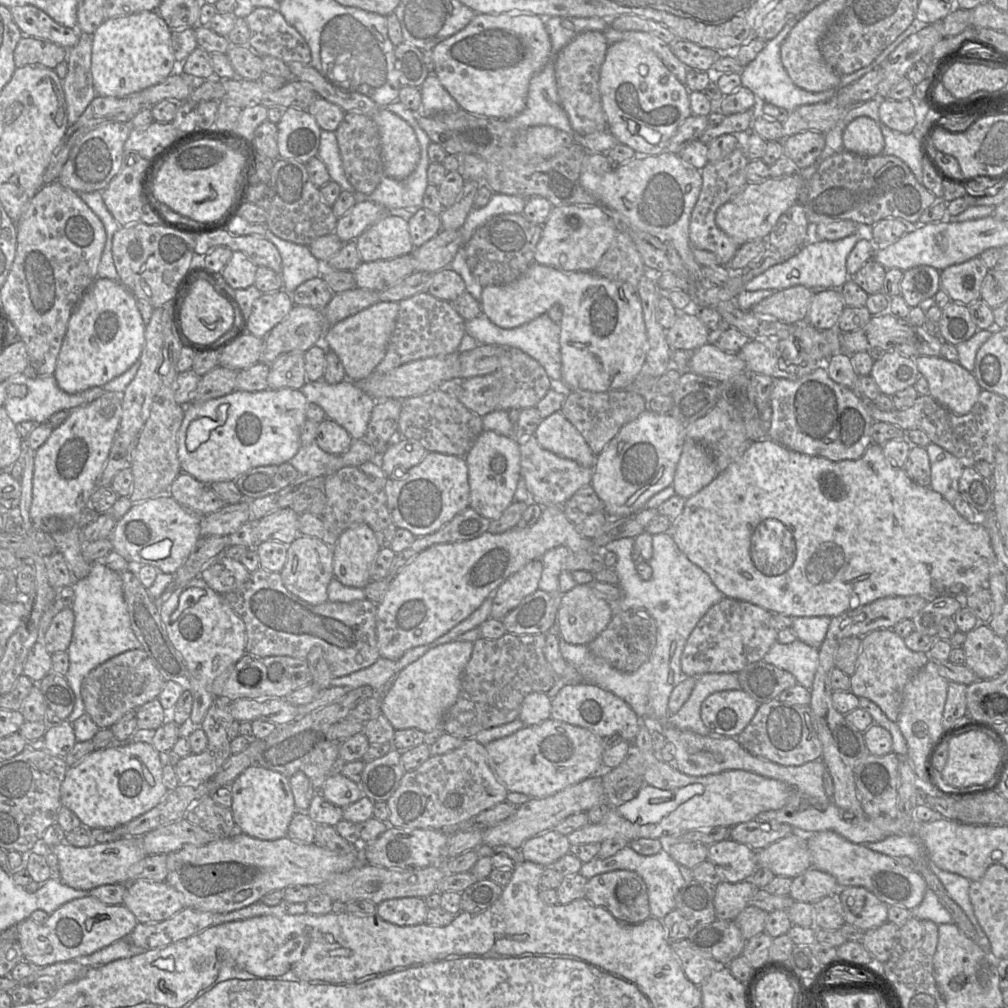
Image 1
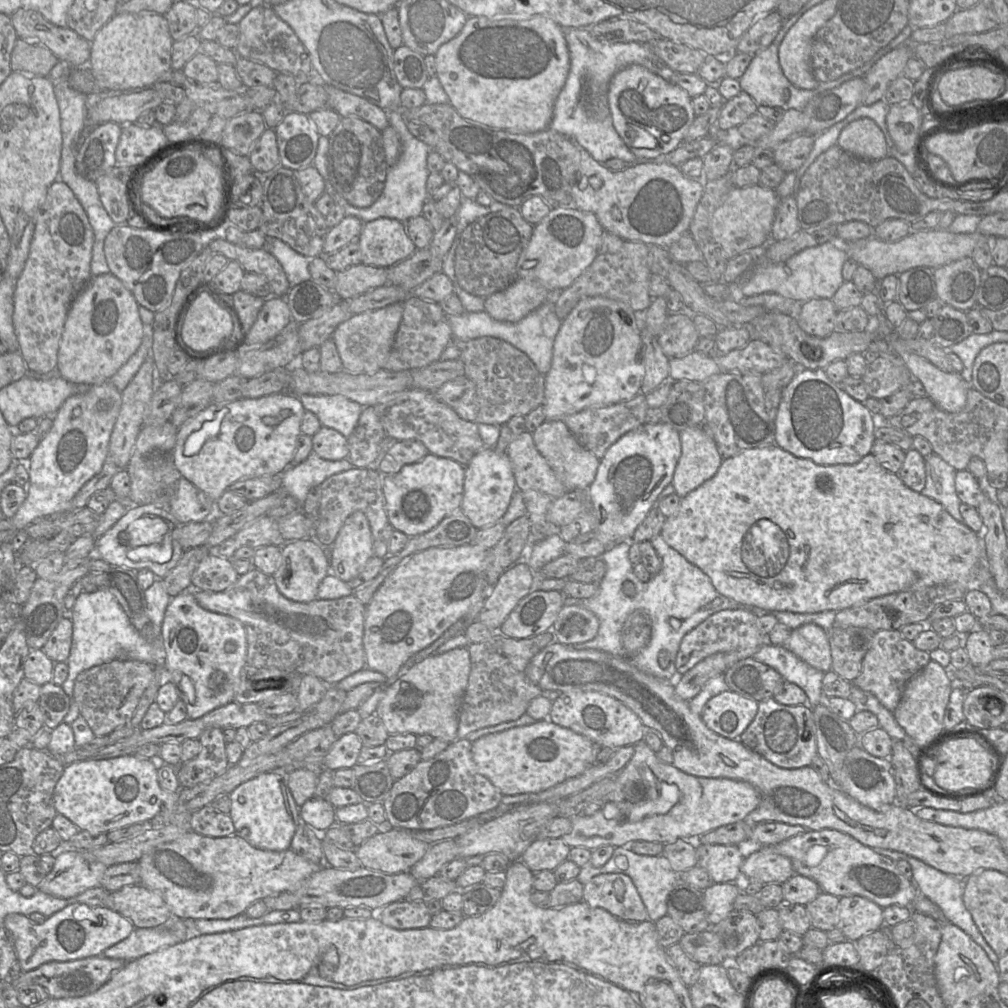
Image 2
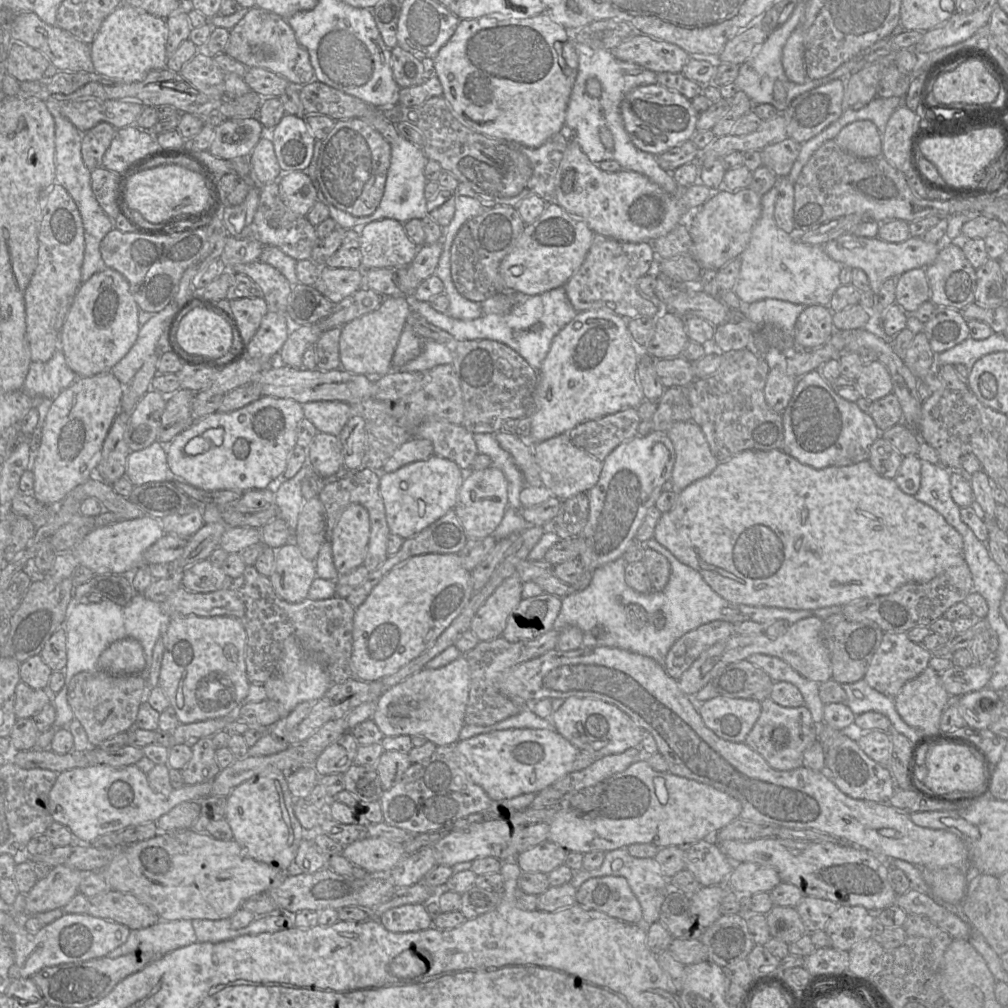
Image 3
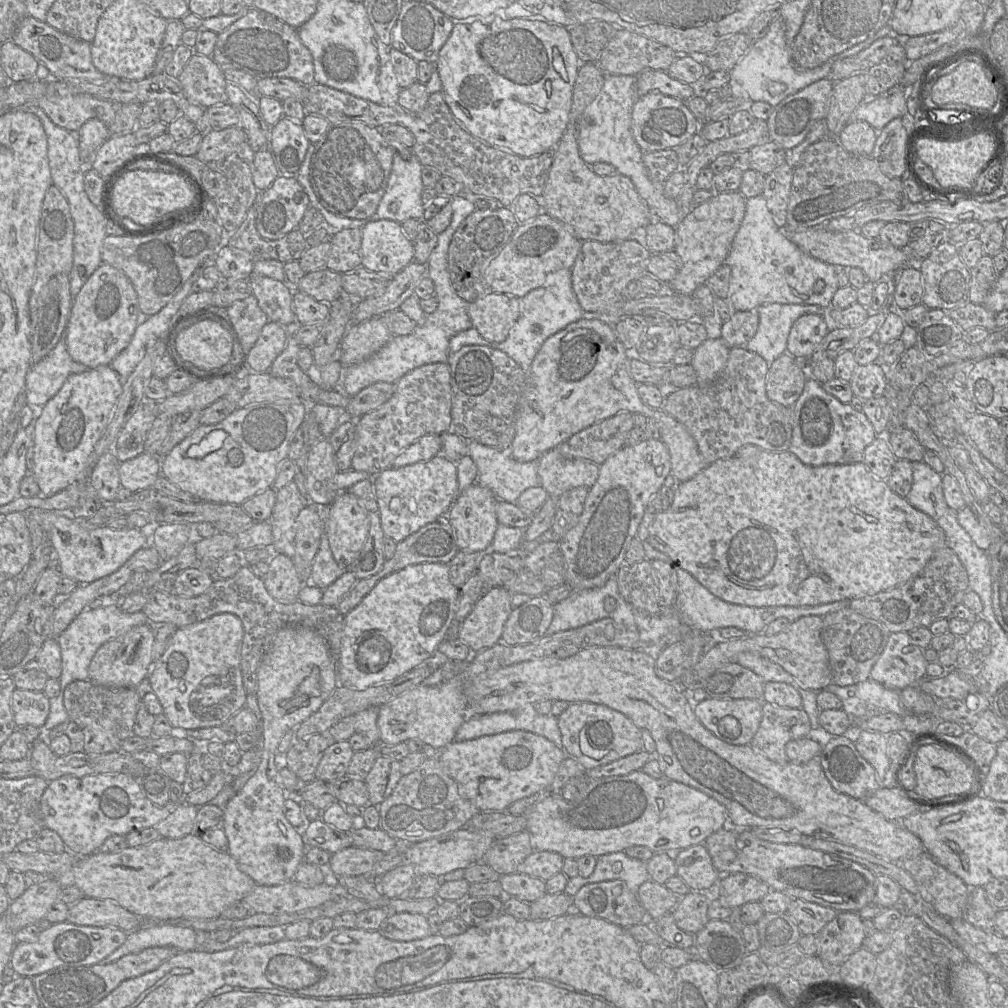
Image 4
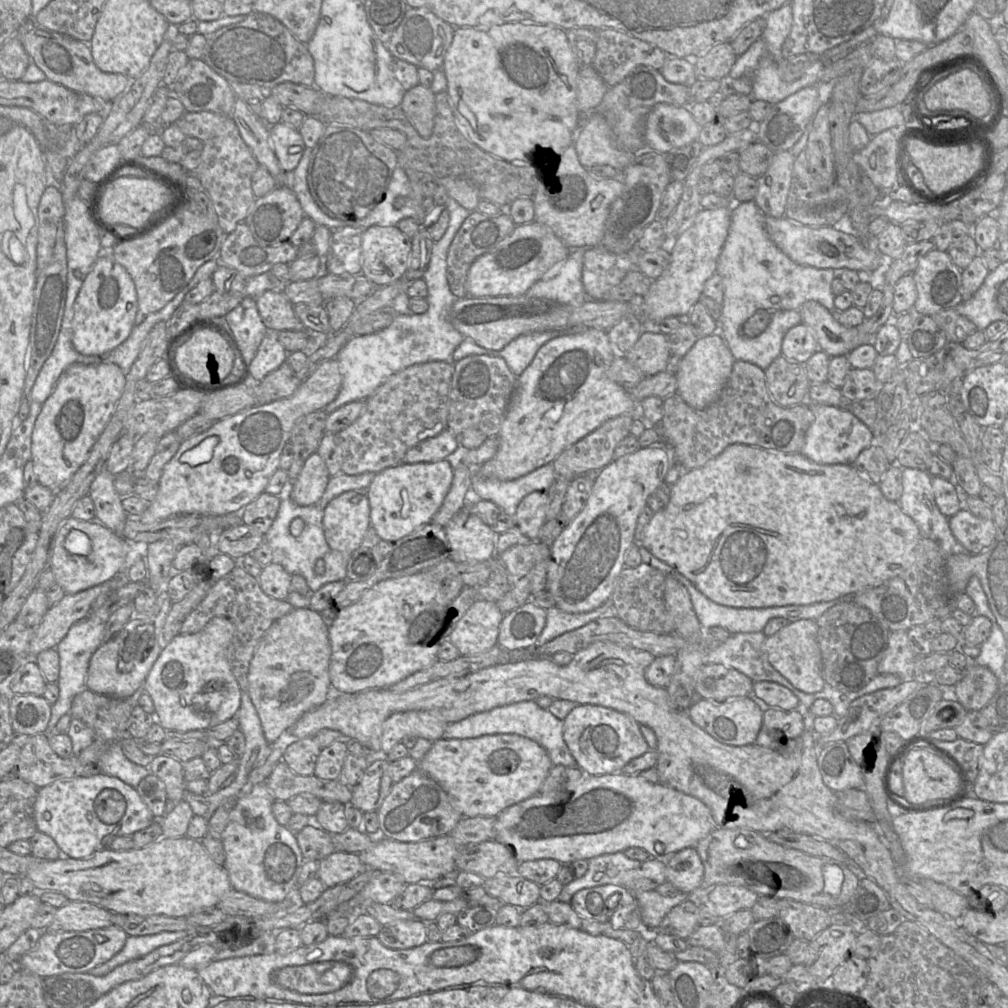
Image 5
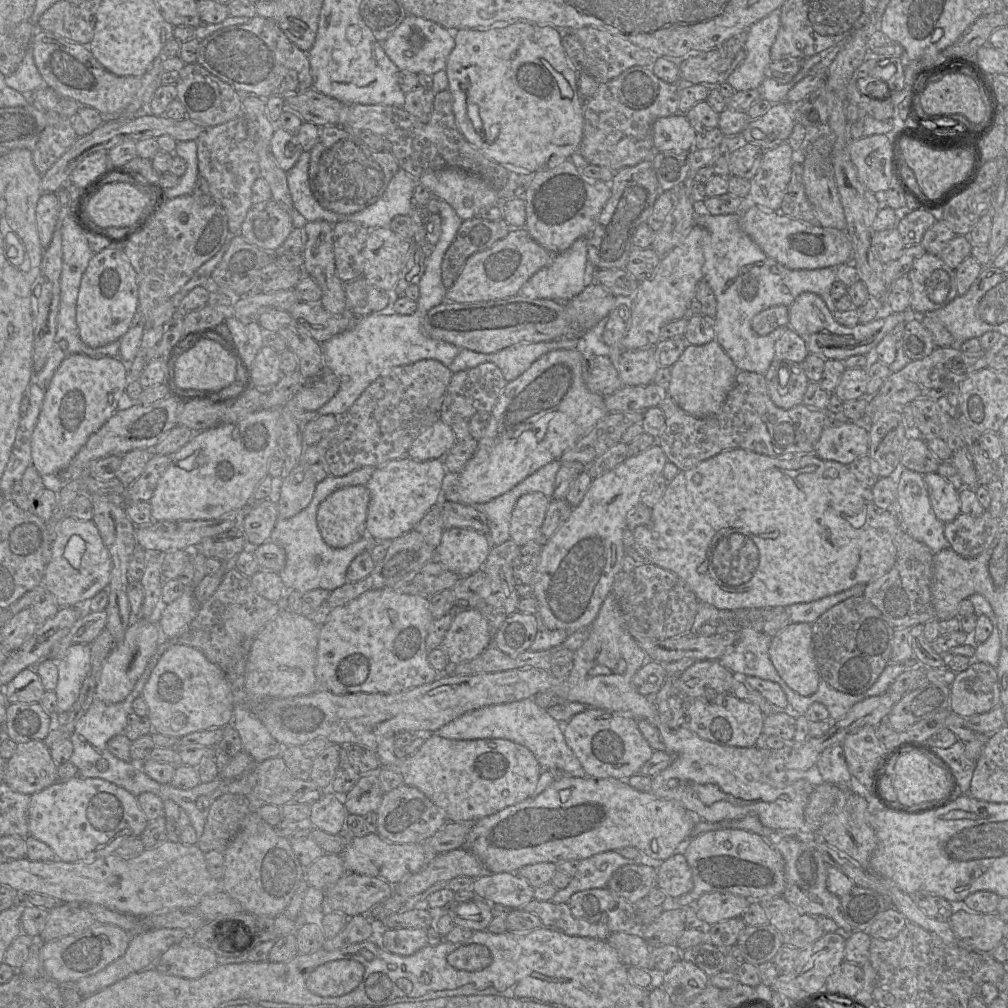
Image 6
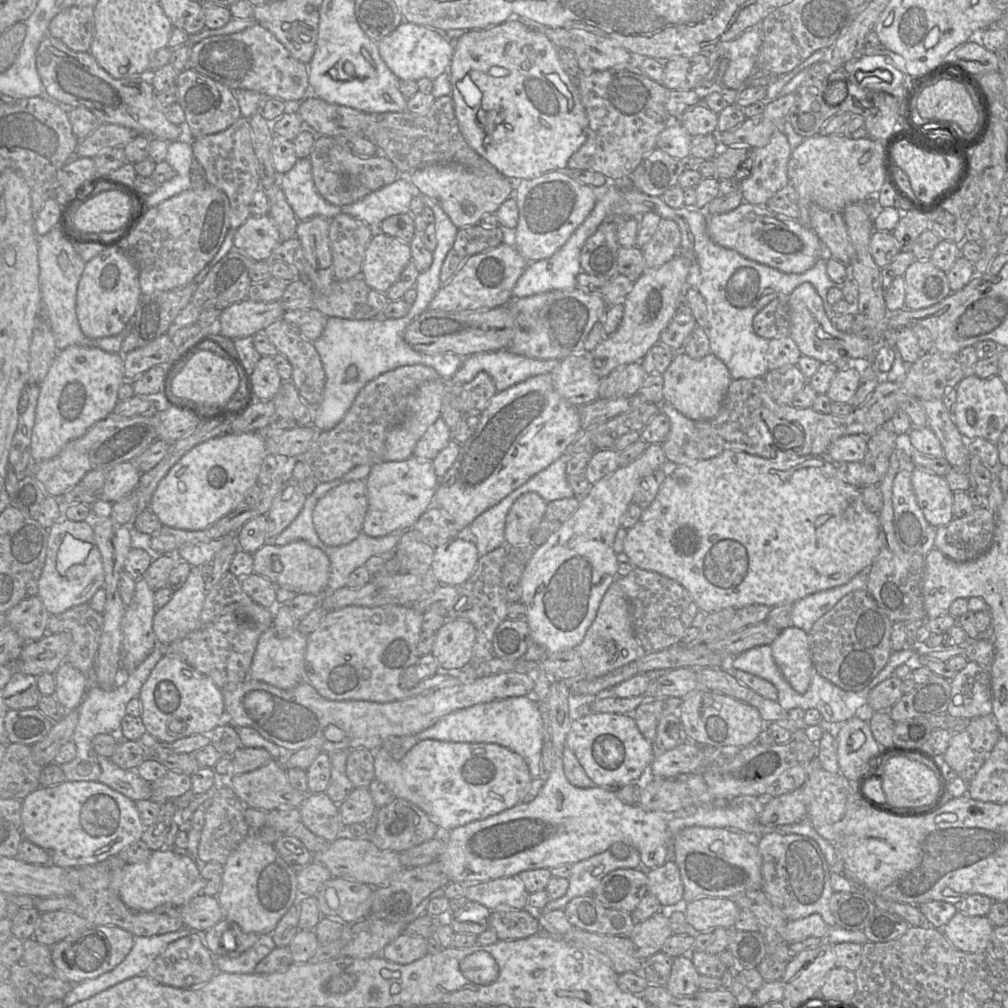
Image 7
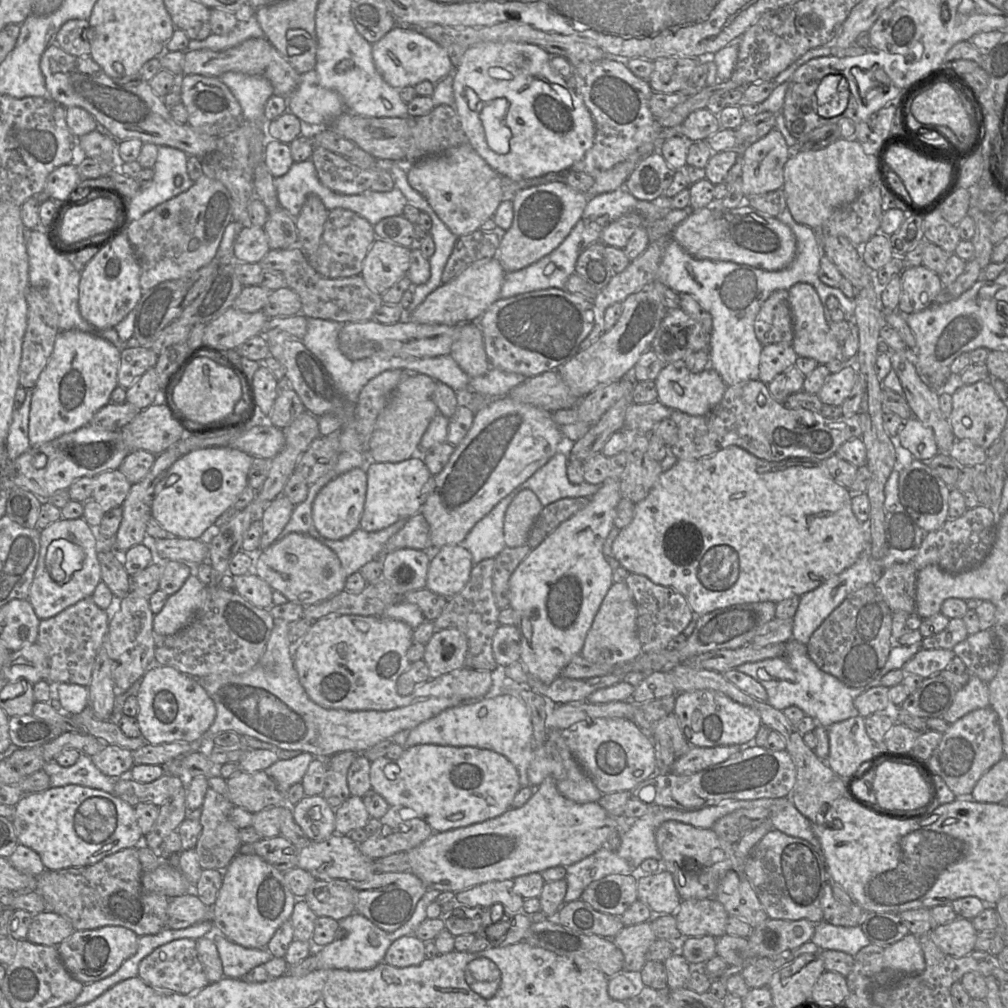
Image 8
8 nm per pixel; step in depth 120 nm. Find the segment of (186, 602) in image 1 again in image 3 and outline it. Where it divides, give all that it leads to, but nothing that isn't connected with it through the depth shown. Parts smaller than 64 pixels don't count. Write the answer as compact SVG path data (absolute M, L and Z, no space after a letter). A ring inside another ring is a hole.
M173 617L162 639L165 648L158 685L181 724L225 717L245 703L250 685L245 662L247 634L238 618Z

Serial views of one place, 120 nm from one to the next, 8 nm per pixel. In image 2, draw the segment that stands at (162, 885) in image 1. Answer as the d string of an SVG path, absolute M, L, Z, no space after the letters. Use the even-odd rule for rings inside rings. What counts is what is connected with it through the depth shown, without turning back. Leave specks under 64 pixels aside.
M140 884L110 892L104 907L129 920L134 929L159 927L173 918L163 897Z

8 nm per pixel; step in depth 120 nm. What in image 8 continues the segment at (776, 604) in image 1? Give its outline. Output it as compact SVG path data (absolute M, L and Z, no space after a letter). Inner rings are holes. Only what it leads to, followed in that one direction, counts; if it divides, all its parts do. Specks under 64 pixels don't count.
M731 445L707 457L702 457L699 459L678 460L677 463L672 468L662 472L658 480L656 481L655 485L651 489L650 493L648 494L648 496L642 501L635 504L634 518L628 526L620 530L618 536L616 537L616 539L612 544L612 553L613 556L619 561L620 565L625 569L627 569L630 573L644 575L655 584L671 587L672 589L681 593L688 601L695 616L702 616L716 609L728 607L735 604L764 602L764 601L771 601L774 603L778 603L782 600L791 598L793 596L802 596L803 594L816 589L831 577L843 572L845 569L852 566L857 561L857 559L864 551L866 546L869 546L869 535L867 531L867 524L860 522L854 515L851 506L852 496L853 494L850 492L848 488L839 484L831 477L824 462L821 462L820 460L815 460L810 458L788 458L780 461L767 461L765 459L761 459L754 456L753 454L749 453L748 451L746 451L741 447Z

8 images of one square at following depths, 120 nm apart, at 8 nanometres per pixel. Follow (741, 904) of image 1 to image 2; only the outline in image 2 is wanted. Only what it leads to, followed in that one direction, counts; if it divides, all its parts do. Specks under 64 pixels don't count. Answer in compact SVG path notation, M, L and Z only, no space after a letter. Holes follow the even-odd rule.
M727 882L713 883L703 893L707 920L710 925L716 925L734 910L734 901L741 891L733 882Z

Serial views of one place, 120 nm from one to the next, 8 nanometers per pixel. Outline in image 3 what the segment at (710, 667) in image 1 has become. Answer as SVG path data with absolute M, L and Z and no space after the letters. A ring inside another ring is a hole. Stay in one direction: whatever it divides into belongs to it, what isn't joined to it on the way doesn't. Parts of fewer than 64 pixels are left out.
M724 620L709 622L684 634L666 655L666 672L675 680L679 680L704 651L734 634L735 626Z

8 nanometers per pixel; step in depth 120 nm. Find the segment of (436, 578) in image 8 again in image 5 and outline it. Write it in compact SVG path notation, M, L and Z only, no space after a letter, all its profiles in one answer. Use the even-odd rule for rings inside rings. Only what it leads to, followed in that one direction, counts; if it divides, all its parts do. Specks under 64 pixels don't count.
M468 505L452 517L445 526L445 531L450 544L449 558L455 562L480 562L496 555L498 534L472 513Z

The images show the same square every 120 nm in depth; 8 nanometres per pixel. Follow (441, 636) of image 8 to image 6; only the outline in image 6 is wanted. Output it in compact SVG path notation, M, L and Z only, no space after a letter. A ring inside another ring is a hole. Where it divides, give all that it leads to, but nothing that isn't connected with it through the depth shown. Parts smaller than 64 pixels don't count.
M463 609L454 613L449 630L439 647L447 654L451 664L474 659L493 644L485 618L477 609Z

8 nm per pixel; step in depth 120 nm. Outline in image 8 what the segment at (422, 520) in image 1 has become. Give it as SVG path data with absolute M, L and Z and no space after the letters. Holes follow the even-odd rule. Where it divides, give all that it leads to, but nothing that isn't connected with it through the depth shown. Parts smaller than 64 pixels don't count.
M419 449L412 458L399 463L369 461L365 467L367 492L359 528L375 532L420 512L434 476L429 472Z

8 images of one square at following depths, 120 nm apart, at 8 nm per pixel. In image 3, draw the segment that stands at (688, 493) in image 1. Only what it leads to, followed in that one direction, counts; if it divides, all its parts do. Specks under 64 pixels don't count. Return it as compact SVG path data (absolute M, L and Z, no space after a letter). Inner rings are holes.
M694 421L676 422L665 433L676 455L671 480L680 491L718 466L719 461L712 454L702 429Z

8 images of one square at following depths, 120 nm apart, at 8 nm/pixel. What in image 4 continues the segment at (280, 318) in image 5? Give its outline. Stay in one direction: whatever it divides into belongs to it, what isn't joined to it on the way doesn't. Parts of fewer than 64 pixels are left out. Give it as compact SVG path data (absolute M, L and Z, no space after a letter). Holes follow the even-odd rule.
M253 272L249 282L259 307L269 321L277 322L287 328L296 326L292 286L286 281L281 282L266 276L254 275Z

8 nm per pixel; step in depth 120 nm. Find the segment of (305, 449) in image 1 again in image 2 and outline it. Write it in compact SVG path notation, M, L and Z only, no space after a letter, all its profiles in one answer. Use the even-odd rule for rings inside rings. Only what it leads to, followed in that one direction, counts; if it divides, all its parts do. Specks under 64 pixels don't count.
M312 451L305 461L296 466L289 466L283 472L281 490L292 496L301 509L311 488L320 486L332 475L354 467L348 458L325 460Z

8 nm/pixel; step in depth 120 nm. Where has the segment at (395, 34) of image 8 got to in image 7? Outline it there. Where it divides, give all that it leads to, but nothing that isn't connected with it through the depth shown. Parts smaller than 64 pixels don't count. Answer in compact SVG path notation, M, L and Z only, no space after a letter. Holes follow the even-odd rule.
M403 21L392 33L378 42L379 53L399 80L428 78L433 81L434 98L451 95L448 68L454 52L454 40L436 29Z

